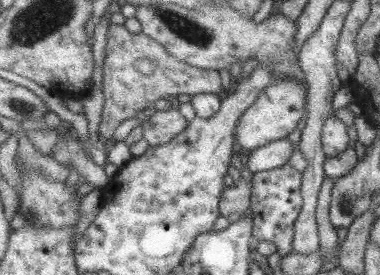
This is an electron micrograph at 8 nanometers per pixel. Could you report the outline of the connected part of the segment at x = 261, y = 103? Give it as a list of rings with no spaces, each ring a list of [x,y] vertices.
[[[274,78],[266,86],[261,96],[246,108],[241,115],[241,121],[236,127],[235,138],[242,149],[252,151],[262,144],[273,142],[275,139],[286,138],[288,133],[296,127],[305,109],[305,87],[293,79]]]

